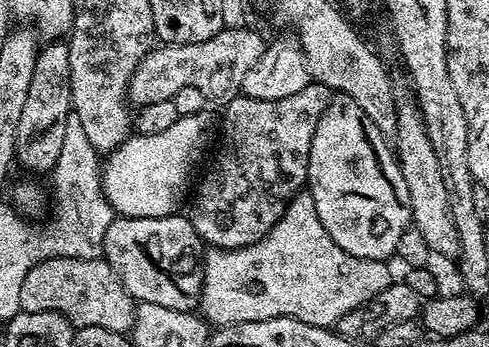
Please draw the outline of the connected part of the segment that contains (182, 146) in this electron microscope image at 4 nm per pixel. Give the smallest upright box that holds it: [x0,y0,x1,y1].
[101,111,215,218]

